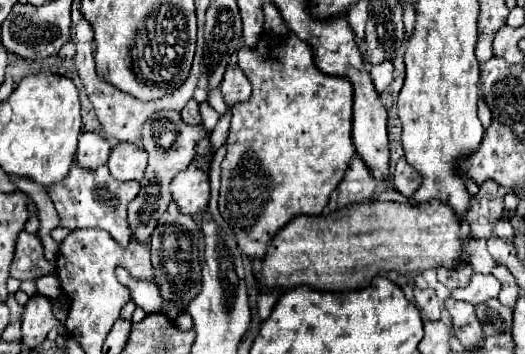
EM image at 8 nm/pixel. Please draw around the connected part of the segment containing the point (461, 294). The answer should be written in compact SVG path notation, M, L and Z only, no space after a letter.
M475 274L471 278L471 282L465 288L457 288L451 292L451 296L455 300L463 300L469 302L473 306L489 300L489 298L497 298L501 290L501 284L495 280L495 276L491 274Z

